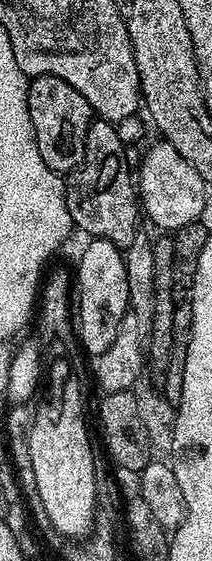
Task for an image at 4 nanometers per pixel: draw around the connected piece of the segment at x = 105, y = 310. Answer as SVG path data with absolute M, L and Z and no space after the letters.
M108 240L86 241L79 256L79 269L73 272L73 288L79 292L79 316L77 312L77 336L91 358L105 354L113 338L117 338L117 326L129 311L129 278L125 270L125 256L117 245Z

